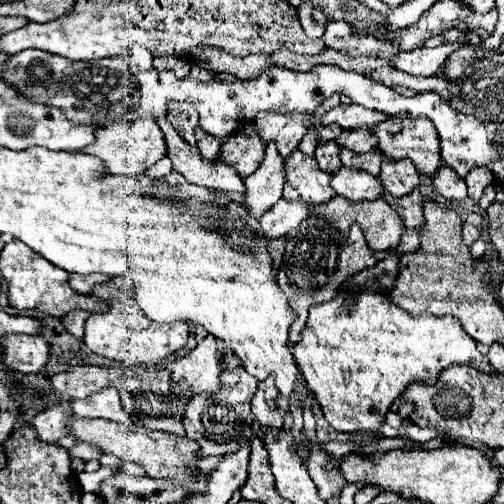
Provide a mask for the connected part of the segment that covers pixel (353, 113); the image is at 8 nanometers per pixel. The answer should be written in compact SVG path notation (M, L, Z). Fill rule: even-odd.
M348 104L348 106L336 106L336 108L328 110L320 118L320 124L340 124L340 128L344 128L344 130L356 130L356 128L364 128L364 126L370 128L374 124L380 124L386 118L388 116L384 116L382 112L366 110L360 104Z

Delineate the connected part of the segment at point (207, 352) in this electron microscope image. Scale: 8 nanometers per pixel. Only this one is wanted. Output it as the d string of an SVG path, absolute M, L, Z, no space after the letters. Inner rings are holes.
M206 336L198 346L184 358L166 362L164 368L172 372L172 394L206 394L220 388L220 368L216 354L216 338Z

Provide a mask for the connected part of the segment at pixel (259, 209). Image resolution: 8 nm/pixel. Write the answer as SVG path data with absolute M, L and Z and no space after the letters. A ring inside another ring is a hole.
M276 144L266 146L266 156L260 168L244 180L244 200L242 206L250 212L250 216L260 218L276 200L282 198L284 186L284 158L278 154Z

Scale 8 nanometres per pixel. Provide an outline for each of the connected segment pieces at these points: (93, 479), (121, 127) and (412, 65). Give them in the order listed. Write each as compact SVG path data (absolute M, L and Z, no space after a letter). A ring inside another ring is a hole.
M100 468L92 473L85 471L81 472L77 477L83 492L98 493L100 482L102 482L102 480L106 480L106 478L108 478L108 476L112 476L112 474L116 474L116 470L112 470L112 468Z
M138 118L134 122L116 122L96 130L96 142L80 152L96 156L104 162L106 174L144 174L154 162L166 156L162 130L152 118Z
M470 30L468 34L470 36L470 42L466 44L445 44L438 46L438 48L416 48L415 50L410 50L410 52L400 52L398 56L392 56L388 58L388 62L398 68L398 70L404 70L408 74L416 74L416 76L432 76L444 62L446 58L462 48L462 46L480 46L482 44L482 38Z

